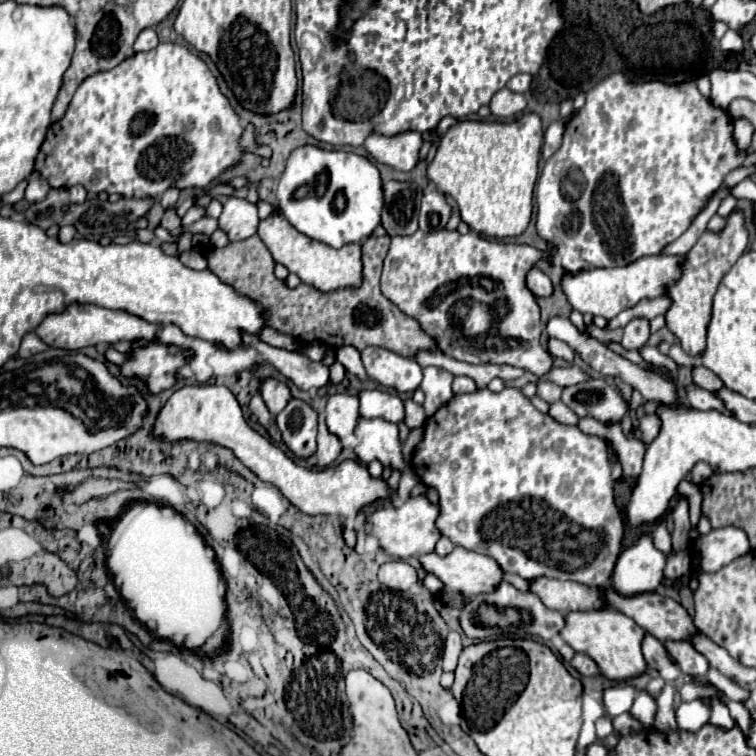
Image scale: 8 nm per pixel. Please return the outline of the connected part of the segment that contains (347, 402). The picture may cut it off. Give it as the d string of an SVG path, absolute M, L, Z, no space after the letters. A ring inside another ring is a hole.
M333 394L325 406L327 426L339 438L353 434L359 418L359 400L353 394Z

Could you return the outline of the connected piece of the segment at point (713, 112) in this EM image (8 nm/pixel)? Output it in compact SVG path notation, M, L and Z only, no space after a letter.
M619 72L611 74L587 92L585 106L573 114L573 118L565 128L561 148L543 166L543 172L537 182L537 234L553 246L555 256L561 260L561 266L567 274L579 274L581 270L587 268L617 268L617 266L627 266L629 262L635 262L637 258L643 256L659 256L667 244L677 240L689 228L693 218L707 206L711 196L721 188L725 176L731 170L739 168L743 160L745 154L739 154L733 142L733 122L729 114L717 108L711 100L703 98L695 82L685 82L679 86L669 86L663 82L635 84Z

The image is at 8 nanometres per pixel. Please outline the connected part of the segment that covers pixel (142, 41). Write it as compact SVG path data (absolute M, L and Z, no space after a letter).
M147 28L139 34L137 42L135 42L135 52L143 52L143 50L153 50L159 44L157 40L157 32L153 28Z

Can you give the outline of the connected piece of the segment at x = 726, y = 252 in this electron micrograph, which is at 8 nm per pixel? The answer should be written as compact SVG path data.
M733 212L727 218L727 228L721 234L703 232L699 236L697 244L687 254L687 260L683 262L681 280L673 288L669 288L669 296L673 298L673 306L667 312L667 326L679 338L679 344L681 344L685 354L697 356L705 350L705 336L707 336L707 326L711 320L713 296L717 292L721 278L729 272L729 268L745 252L747 240L749 240L749 234L745 230L743 216L739 212Z

